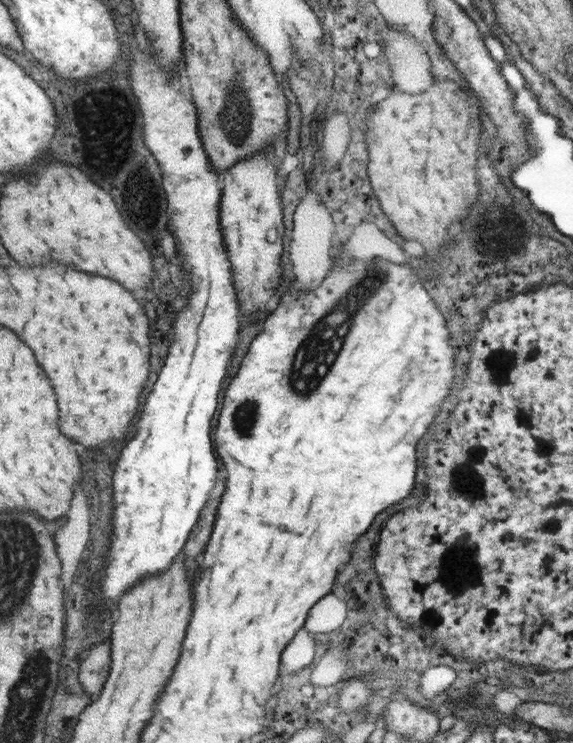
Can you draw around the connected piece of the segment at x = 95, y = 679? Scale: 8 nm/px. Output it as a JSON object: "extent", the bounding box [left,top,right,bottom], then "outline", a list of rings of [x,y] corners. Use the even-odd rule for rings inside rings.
{"extent":[80,642,113,698],"outline":[[[112,642],[95,646],[91,655],[84,660],[80,681],[88,693],[97,698],[103,693],[111,676],[113,656]]]}

